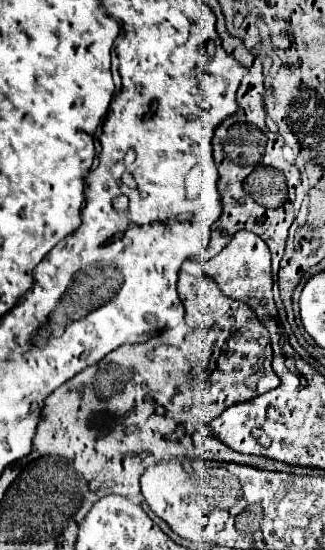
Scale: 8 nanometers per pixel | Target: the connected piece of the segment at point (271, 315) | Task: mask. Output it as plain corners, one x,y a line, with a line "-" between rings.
238,231
230,243
212,259
202,265
206,277
214,279
220,291
236,301
246,303
260,319
262,325
268,325
276,319
278,311
272,301
272,273
270,273
270,251
268,245
250,231

